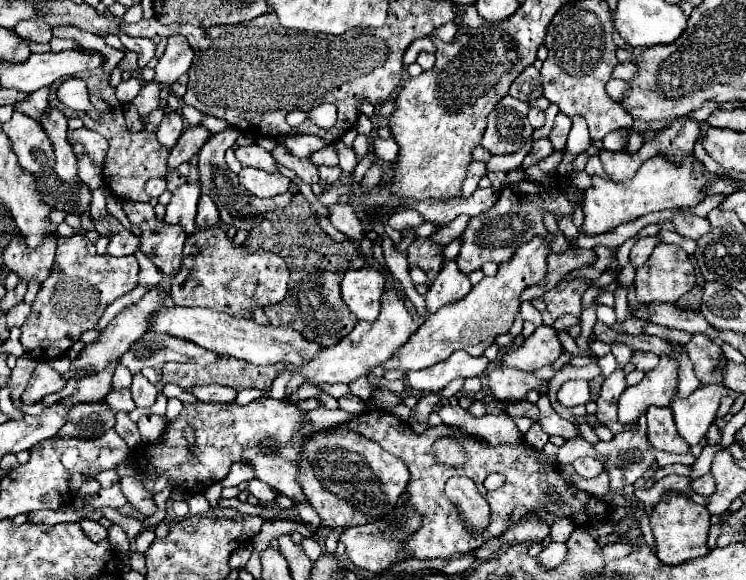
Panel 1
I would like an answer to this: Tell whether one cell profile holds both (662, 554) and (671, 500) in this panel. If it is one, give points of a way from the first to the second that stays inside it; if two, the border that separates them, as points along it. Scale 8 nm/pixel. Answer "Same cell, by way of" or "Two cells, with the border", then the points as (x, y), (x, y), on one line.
Same cell, by way of (670, 528)

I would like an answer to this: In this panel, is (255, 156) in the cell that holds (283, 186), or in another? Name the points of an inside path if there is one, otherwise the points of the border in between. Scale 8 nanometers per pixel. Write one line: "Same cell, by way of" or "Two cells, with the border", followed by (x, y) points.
Two cells, with the border (243, 167), (258, 168), (261, 170), (266, 170), (270, 173), (278, 172)

